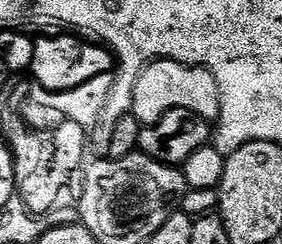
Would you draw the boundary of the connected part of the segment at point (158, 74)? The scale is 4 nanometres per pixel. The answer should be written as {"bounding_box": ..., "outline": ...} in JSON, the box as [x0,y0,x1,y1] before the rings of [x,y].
{"bounding_box":[133,58,221,126],"outline":[[[163,58],[149,63],[140,74],[136,75],[133,86],[133,113],[142,126],[155,124],[167,112],[172,110],[186,110],[195,116],[199,116],[207,123],[213,124],[221,117],[221,97],[219,96],[219,84],[215,84],[215,76],[203,66],[185,66],[182,62],[172,62],[169,58]]]}

